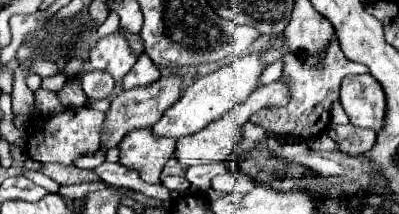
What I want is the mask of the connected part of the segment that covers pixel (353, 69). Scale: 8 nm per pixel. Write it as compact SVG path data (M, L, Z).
M334 38L330 48L326 50L324 58L316 62L314 58L300 58L294 54L286 54L282 58L284 70L280 76L280 82L288 86L290 102L284 108L264 108L252 116L252 122L256 126L262 126L268 130L268 138L300 138L308 140L312 136L322 134L330 124L330 104L338 100L340 96L340 84L350 74L366 74L368 68L364 64L350 62Z

